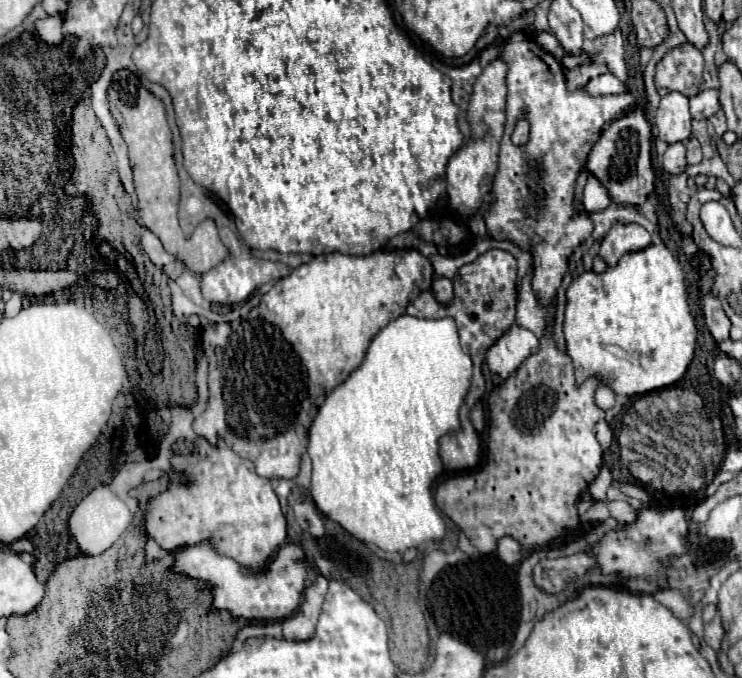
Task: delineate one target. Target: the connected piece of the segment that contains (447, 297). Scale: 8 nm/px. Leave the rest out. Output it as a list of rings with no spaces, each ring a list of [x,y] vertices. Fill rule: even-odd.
[[[434,278],[434,284],[432,284],[432,290],[434,290],[434,296],[440,304],[450,304],[452,300],[452,282],[448,278]]]

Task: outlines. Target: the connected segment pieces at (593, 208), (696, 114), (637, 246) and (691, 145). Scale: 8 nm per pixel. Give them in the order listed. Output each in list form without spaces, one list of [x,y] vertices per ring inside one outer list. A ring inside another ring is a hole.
[[[590,174],[588,182],[584,186],[584,200],[582,200],[586,212],[600,212],[610,204],[608,190]]]
[[[702,90],[700,94],[690,98],[690,116],[694,120],[710,118],[720,108],[718,92],[716,90]]]
[[[614,222],[600,244],[600,256],[608,266],[614,266],[626,252],[644,250],[650,244],[650,234],[640,224]]]
[[[690,138],[686,142],[686,160],[688,164],[698,164],[702,160],[702,150],[700,150],[700,142],[696,138]]]

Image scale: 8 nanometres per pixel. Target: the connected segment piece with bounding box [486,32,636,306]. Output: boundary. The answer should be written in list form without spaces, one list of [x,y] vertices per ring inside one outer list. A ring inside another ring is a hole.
[[[522,32],[510,36],[504,50],[500,52],[500,58],[508,64],[508,76],[506,76],[508,106],[506,106],[506,128],[500,142],[500,162],[492,186],[496,202],[486,214],[486,228],[494,238],[498,240],[508,238],[518,246],[530,250],[534,260],[534,278],[532,278],[534,294],[542,304],[554,306],[556,290],[562,284],[564,274],[568,272],[570,254],[574,252],[576,244],[580,244],[592,234],[592,222],[588,220],[588,216],[574,214],[576,208],[582,208],[582,206],[574,206],[576,176],[584,168],[586,158],[594,142],[602,134],[604,126],[612,122],[616,116],[620,116],[622,112],[630,110],[636,104],[636,98],[628,92],[616,96],[588,96],[582,88],[578,88],[576,92],[568,92],[562,64],[554,56],[538,48],[534,42],[526,40]],[[520,118],[526,118],[530,124],[530,140],[526,146],[514,146],[510,140],[510,134]]]

